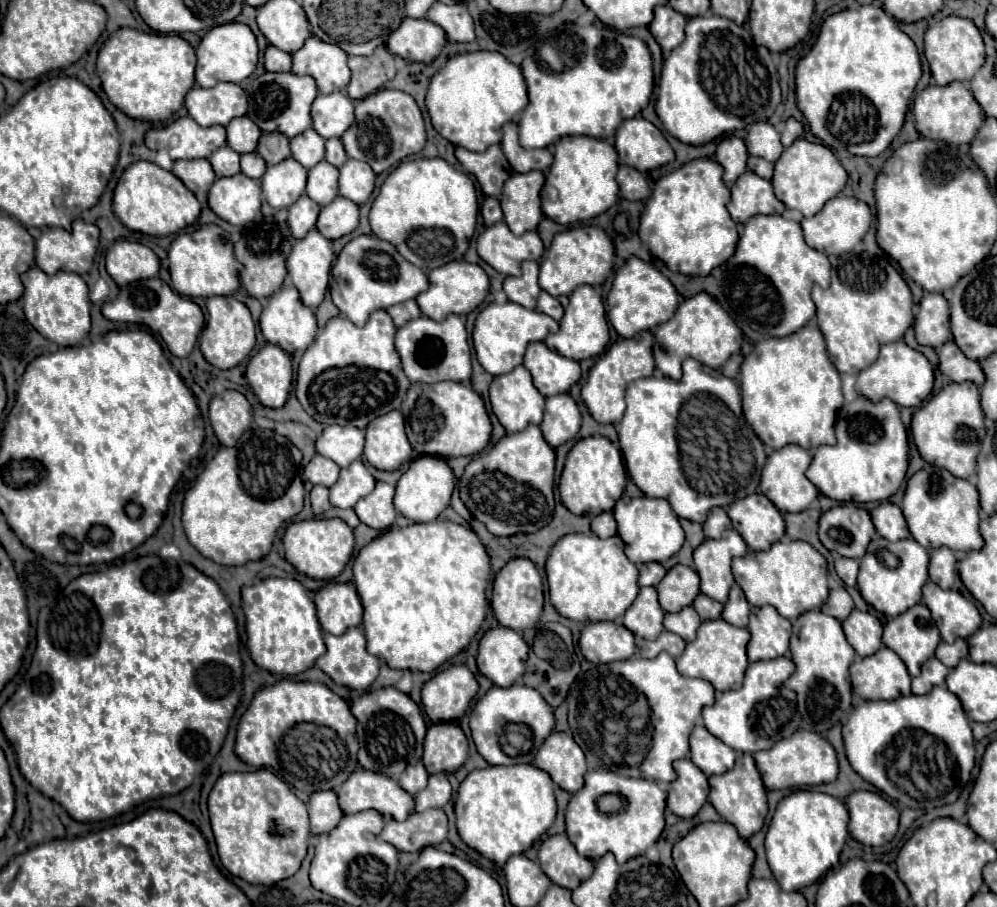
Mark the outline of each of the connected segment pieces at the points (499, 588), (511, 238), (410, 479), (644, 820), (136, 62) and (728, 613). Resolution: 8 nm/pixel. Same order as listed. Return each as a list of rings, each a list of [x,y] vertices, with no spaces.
[[[513,558],[503,566],[503,570],[493,580],[493,598],[491,608],[501,626],[513,630],[527,630],[537,624],[543,610],[543,582],[535,564],[527,558]]]
[[[497,222],[495,226],[491,226],[483,234],[479,234],[479,238],[477,238],[477,252],[499,274],[503,274],[503,276],[519,276],[521,262],[525,262],[525,260],[535,260],[535,262],[541,260],[541,256],[543,256],[543,242],[541,242],[537,232],[527,232],[523,236],[515,236],[515,234],[511,234],[511,230],[507,228],[505,222]]]
[[[419,456],[417,460],[411,462],[407,472],[399,478],[395,486],[393,506],[399,514],[403,514],[413,522],[431,522],[449,506],[453,486],[455,486],[455,476],[443,458]]]
[[[595,770],[585,774],[585,786],[569,800],[567,836],[571,844],[589,860],[599,860],[611,852],[617,862],[627,862],[645,854],[649,846],[657,842],[663,832],[667,794],[653,780],[627,778],[609,770]]]
[[[119,28],[97,56],[97,74],[107,98],[123,114],[145,122],[165,122],[181,108],[185,94],[195,84],[195,50],[175,34],[145,34],[133,28]]]
[[[733,584],[731,592],[729,592],[729,600],[727,600],[725,608],[723,608],[721,618],[723,618],[725,622],[733,624],[733,626],[745,628],[745,626],[747,626],[747,618],[749,618],[749,610],[751,610],[751,606],[749,606],[749,602],[745,600],[743,590],[741,590],[737,584]]]

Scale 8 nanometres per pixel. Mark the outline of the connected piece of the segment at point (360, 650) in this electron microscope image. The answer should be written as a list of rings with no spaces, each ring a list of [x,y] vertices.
[[[349,628],[343,636],[325,634],[327,652],[317,666],[341,686],[351,690],[367,690],[379,674],[379,658],[367,652],[365,636],[359,628]]]

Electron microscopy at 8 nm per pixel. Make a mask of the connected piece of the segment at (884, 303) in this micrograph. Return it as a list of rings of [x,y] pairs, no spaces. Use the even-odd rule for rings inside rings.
[[[845,254],[831,256],[831,286],[821,288],[813,286],[811,298],[817,306],[817,326],[825,336],[827,352],[831,362],[839,372],[859,374],[879,356],[879,348],[889,342],[897,342],[903,338],[905,330],[913,324],[913,296],[907,282],[901,274],[891,266],[887,256],[865,256],[861,254]]]

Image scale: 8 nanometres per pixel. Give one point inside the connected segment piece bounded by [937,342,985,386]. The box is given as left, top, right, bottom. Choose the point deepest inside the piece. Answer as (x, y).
(953, 363)

